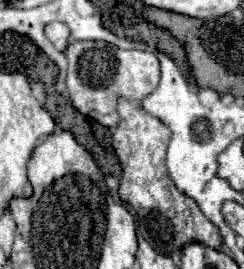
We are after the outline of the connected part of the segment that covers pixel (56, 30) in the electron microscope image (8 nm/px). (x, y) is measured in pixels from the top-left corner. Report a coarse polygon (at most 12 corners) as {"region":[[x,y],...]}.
{"region":[[62,22],[46,26],[46,34],[60,52],[66,50],[70,30]]}

